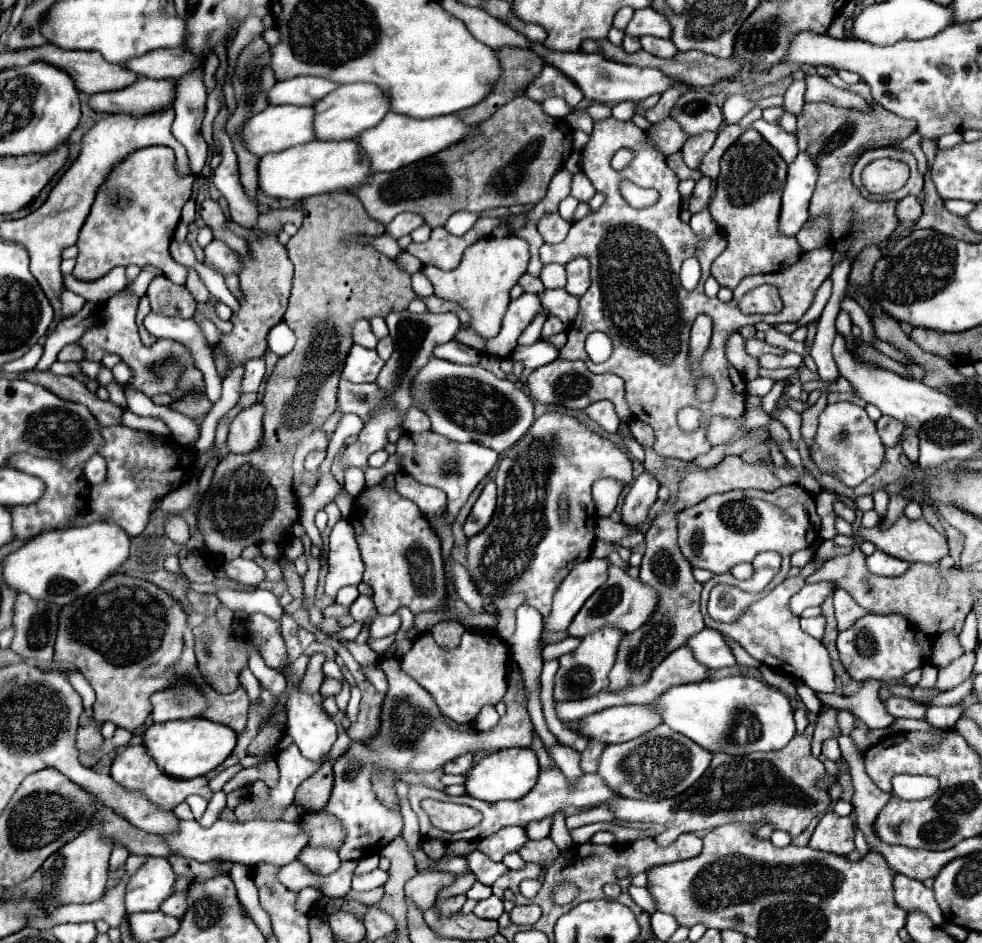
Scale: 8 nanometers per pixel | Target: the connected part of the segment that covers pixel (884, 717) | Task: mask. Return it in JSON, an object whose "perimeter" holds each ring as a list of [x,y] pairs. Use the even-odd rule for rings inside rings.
{"perimeter":[[[871,679],[871,681],[863,681],[861,689],[851,697],[819,693],[819,699],[835,709],[845,709],[849,713],[855,713],[869,729],[883,729],[895,721],[895,717],[889,715],[885,705],[879,701],[878,692],[886,686],[888,686],[887,682]]]}

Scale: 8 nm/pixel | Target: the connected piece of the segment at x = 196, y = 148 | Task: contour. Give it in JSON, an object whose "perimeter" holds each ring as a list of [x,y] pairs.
{"perimeter":[[[201,71],[195,75],[185,75],[177,81],[177,97],[173,101],[175,123],[173,135],[185,145],[189,157],[189,169],[193,175],[199,175],[205,167],[209,147],[201,137],[201,121],[205,115],[205,85],[201,79]]]}

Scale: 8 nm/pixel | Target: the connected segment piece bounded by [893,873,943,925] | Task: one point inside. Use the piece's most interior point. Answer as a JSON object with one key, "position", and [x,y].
{"position":[909,894]}

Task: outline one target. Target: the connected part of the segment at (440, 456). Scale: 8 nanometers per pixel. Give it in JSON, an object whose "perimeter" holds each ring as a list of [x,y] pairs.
{"perimeter":[[[429,431],[425,435],[403,433],[401,439],[397,441],[397,455],[401,455],[401,465],[403,465],[405,473],[409,473],[411,477],[415,477],[417,481],[421,481],[425,485],[439,487],[447,493],[447,499],[449,499],[447,521],[451,521],[459,513],[459,509],[463,507],[463,503],[467,501],[471,491],[493,469],[493,465],[499,459],[499,453],[489,447],[475,445],[475,443],[455,443],[433,431]]]}

